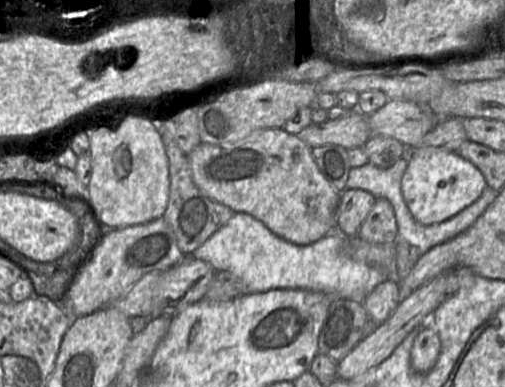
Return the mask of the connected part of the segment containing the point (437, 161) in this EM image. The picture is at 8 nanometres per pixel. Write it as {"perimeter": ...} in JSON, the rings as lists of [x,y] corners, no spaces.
{"perimeter":[[[437,147],[409,151],[401,192],[413,218],[423,225],[445,221],[477,200],[487,187],[482,172],[459,154]]]}

